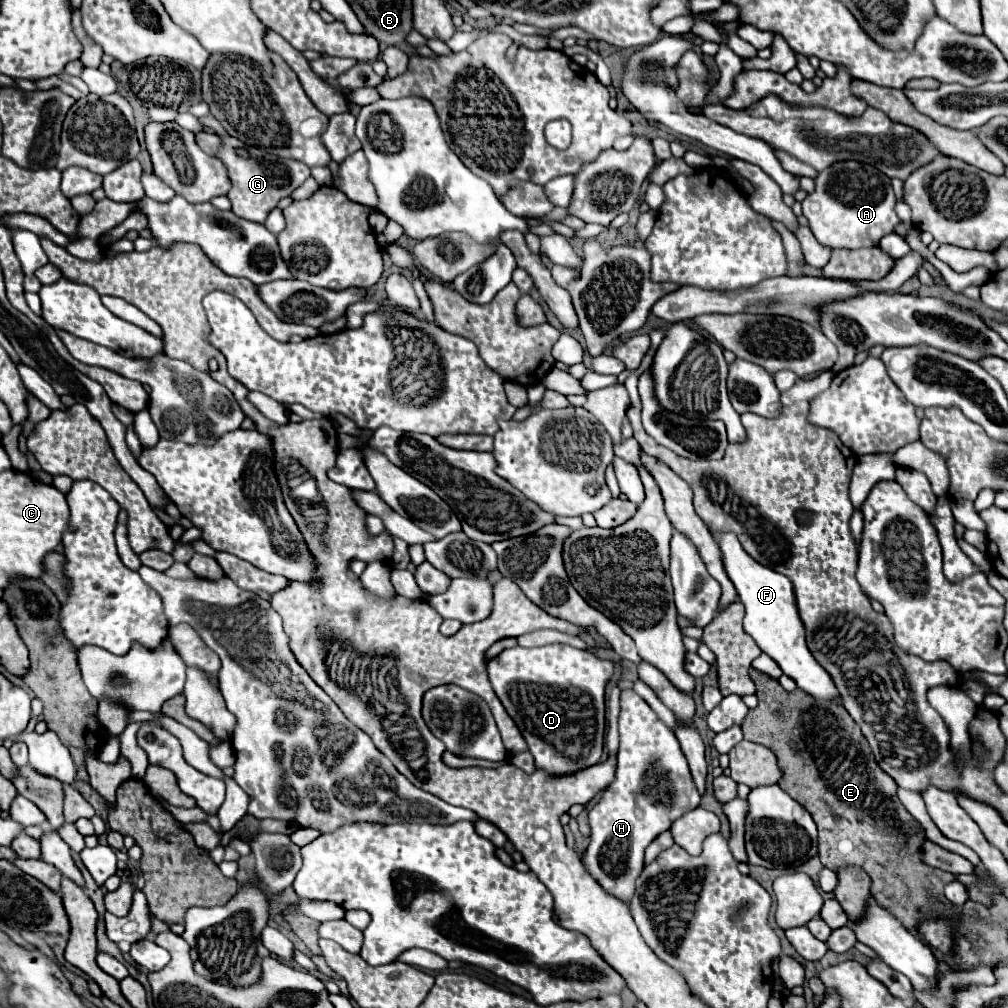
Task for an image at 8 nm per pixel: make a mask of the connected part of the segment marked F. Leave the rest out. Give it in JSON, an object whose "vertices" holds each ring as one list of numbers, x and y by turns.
{"vertices":[[710,530,710,534,714,536,714,540,720,546,724,572,732,580,732,584,738,592,738,600,746,608,744,630,754,638,754,642,760,646,762,652,766,652,772,660,778,662,782,672,786,676,790,676,798,684,800,690,812,694,814,698,826,698,826,700,840,698,838,690,834,688,830,674,814,660,814,656,810,654,810,650,806,646,804,624,798,616,796,598,794,598,794,592,792,592,792,582,786,576,758,564,740,546,738,536,734,532,714,532,714,530]]}

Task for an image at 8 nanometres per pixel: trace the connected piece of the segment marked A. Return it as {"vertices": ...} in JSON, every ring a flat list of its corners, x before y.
{"vertices":[[834,162,826,170,818,172,814,178,816,188,802,200,802,212,808,218,808,226,812,234,818,238,818,242,826,248,872,248,878,246,882,236,894,232,894,226,900,222,900,218,894,212,896,196,890,184,890,178,874,172,872,166,866,166,862,162]]}

